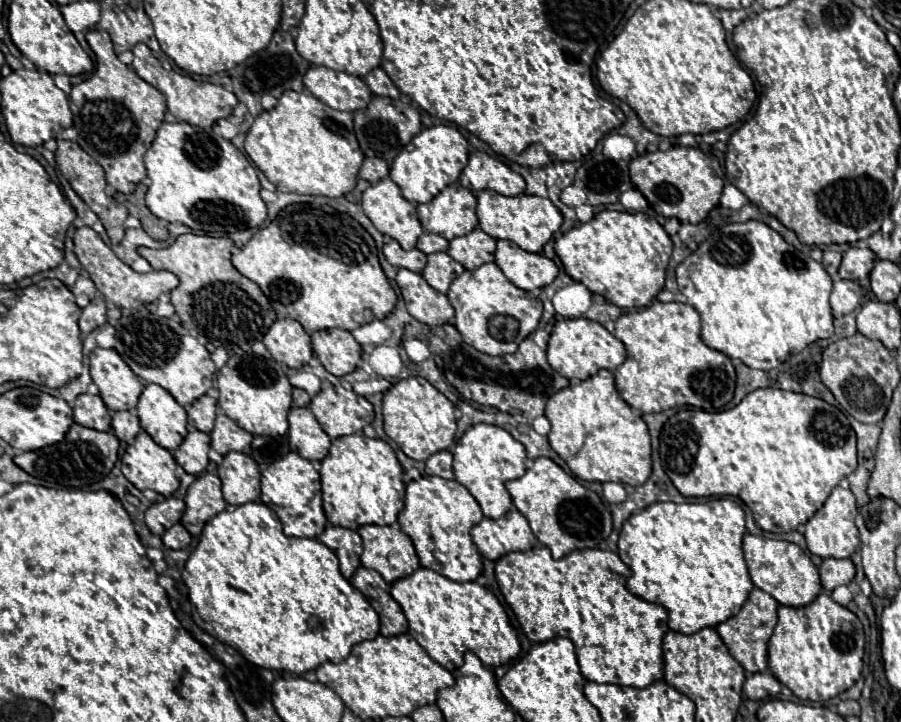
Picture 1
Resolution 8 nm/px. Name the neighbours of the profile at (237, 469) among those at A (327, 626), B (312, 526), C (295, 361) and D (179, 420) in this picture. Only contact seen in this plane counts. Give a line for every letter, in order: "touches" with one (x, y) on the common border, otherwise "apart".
A: touches (247, 502)
B: touches (260, 484)
C: apart
D: apart

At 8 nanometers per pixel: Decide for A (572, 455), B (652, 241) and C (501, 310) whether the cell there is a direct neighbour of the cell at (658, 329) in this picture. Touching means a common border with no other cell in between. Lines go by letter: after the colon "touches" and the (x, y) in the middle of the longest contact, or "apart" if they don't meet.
A: touches (621, 396)
B: touches (647, 305)
C: apart

